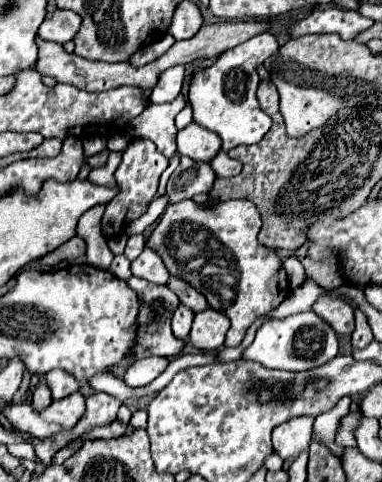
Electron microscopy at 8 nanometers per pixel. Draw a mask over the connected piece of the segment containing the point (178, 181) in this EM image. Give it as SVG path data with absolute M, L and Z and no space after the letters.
M182 156L180 158L180 166L172 172L166 192L170 202L182 202L186 198L192 198L196 194L206 194L210 192L212 184L216 180L214 170L210 168L210 164L200 164L200 162L192 162L190 158Z

